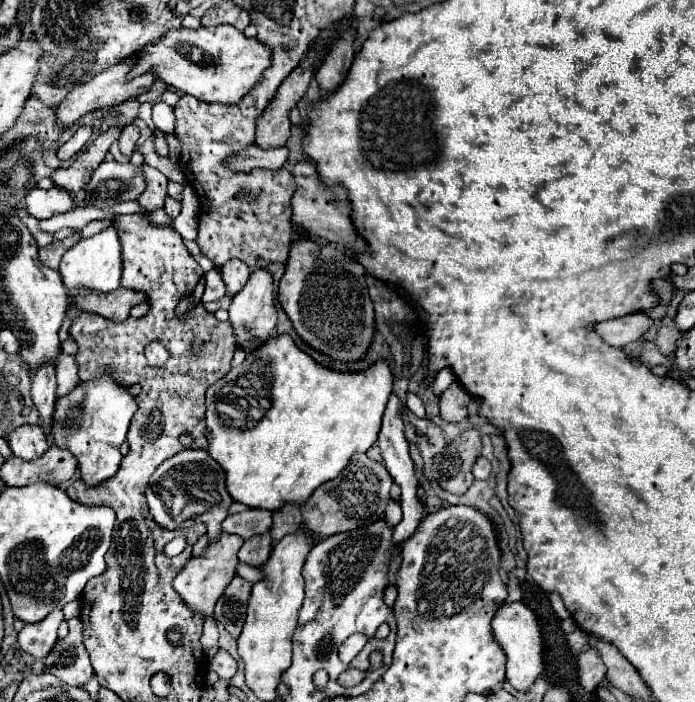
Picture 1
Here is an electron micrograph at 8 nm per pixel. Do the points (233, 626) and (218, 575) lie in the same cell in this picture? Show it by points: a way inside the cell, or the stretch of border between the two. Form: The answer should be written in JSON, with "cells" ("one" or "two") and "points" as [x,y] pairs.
{"cells":"two","points":[[214,617],[214,609],[216,603],[219,601],[219,598],[225,593],[225,590],[229,587],[231,580],[233,580],[233,578],[236,575]]}

